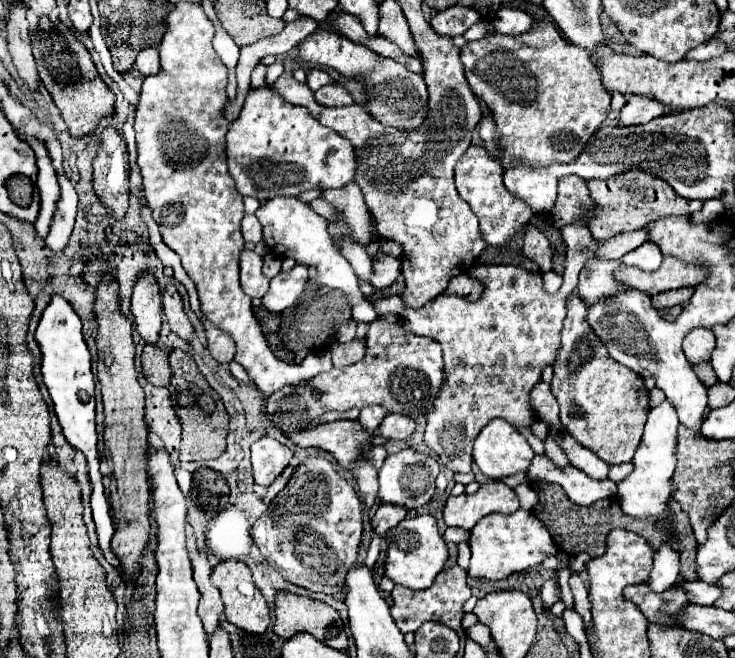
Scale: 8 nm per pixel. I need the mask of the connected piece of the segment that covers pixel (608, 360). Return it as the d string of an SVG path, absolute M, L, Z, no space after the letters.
M573 290L567 300L567 318L561 332L561 352L555 360L551 390L561 406L563 428L607 464L631 462L649 410L649 394L643 378L615 362L601 340L585 324L587 304Z

